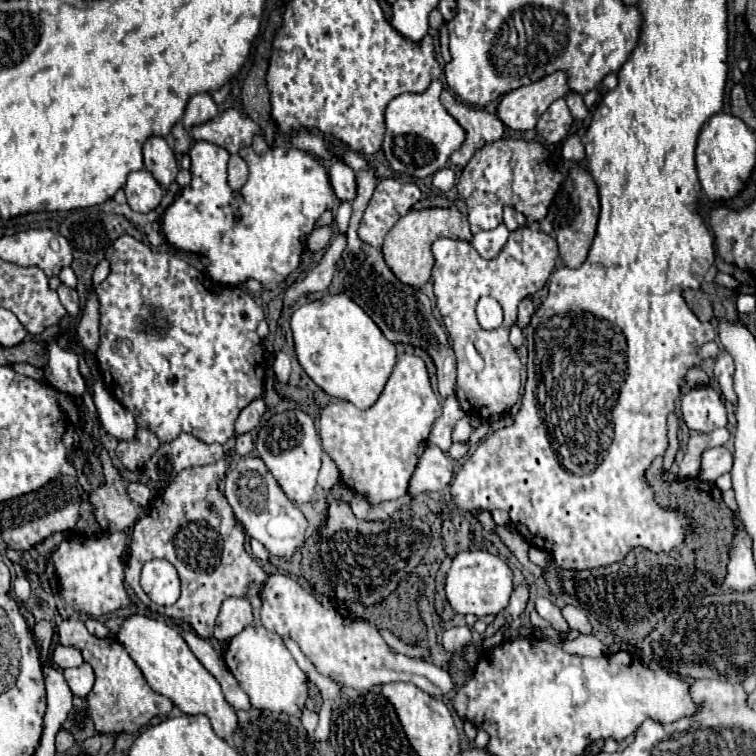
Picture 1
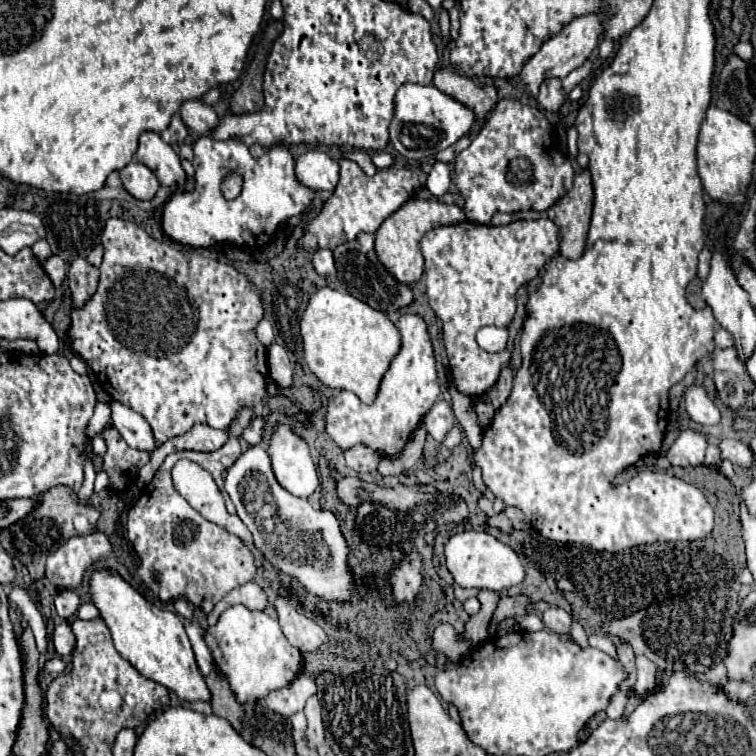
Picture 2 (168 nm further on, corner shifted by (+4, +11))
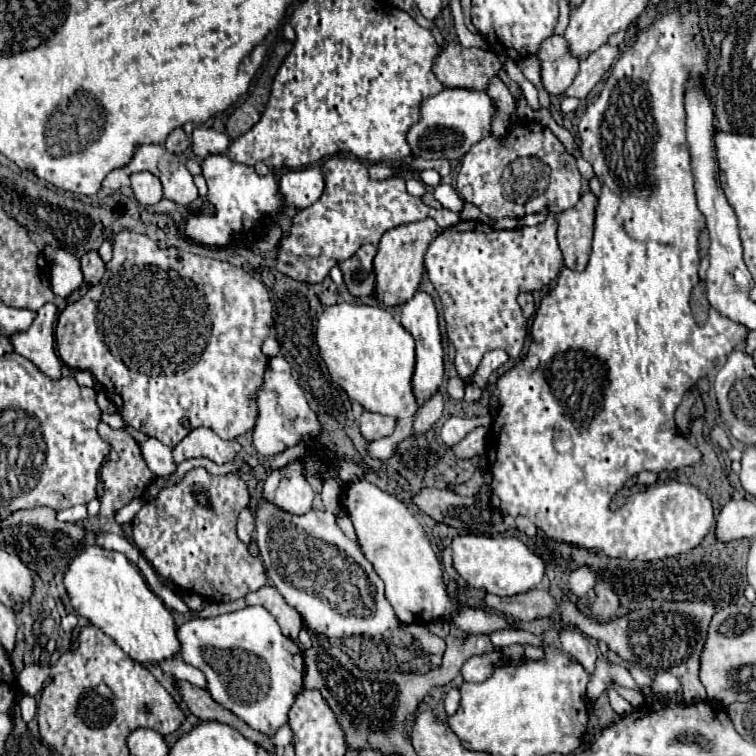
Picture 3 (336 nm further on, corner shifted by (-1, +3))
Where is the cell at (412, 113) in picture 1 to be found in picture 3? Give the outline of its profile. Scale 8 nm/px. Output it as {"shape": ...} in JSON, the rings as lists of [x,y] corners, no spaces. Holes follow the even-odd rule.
{"shape":[[[443,89],[439,95],[423,101],[421,117],[407,133],[411,155],[423,159],[461,159],[471,149],[471,145],[489,135],[491,115],[493,105],[487,93],[467,89]]]}

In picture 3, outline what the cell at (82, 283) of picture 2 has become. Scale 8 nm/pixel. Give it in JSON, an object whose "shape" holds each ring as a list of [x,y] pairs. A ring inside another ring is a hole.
{"shape":[[[91,251],[87,255],[83,255],[81,259],[81,269],[83,269],[83,277],[87,285],[97,285],[105,273],[105,263],[101,261],[97,251]]]}

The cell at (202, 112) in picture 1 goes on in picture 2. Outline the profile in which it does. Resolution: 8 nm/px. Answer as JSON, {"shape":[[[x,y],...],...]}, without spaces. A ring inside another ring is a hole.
{"shape":[[[186,101],[180,109],[182,121],[190,131],[200,135],[210,135],[212,129],[218,125],[218,115],[212,107],[204,105],[202,101]]]}

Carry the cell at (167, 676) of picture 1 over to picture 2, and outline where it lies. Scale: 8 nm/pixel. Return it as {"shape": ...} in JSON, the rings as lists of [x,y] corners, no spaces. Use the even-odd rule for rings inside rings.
{"shape":[[[94,569],[90,577],[90,599],[98,607],[102,621],[112,633],[116,651],[130,661],[144,677],[168,687],[184,701],[210,701],[204,677],[198,671],[192,645],[180,617],[168,609],[160,609],[142,597],[114,569]]]}

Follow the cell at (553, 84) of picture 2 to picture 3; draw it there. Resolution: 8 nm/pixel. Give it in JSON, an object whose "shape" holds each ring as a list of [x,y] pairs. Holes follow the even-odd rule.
{"shape":[[[551,35],[539,49],[541,57],[541,81],[547,93],[563,95],[577,75],[579,61],[569,55],[567,43],[559,35]]]}

